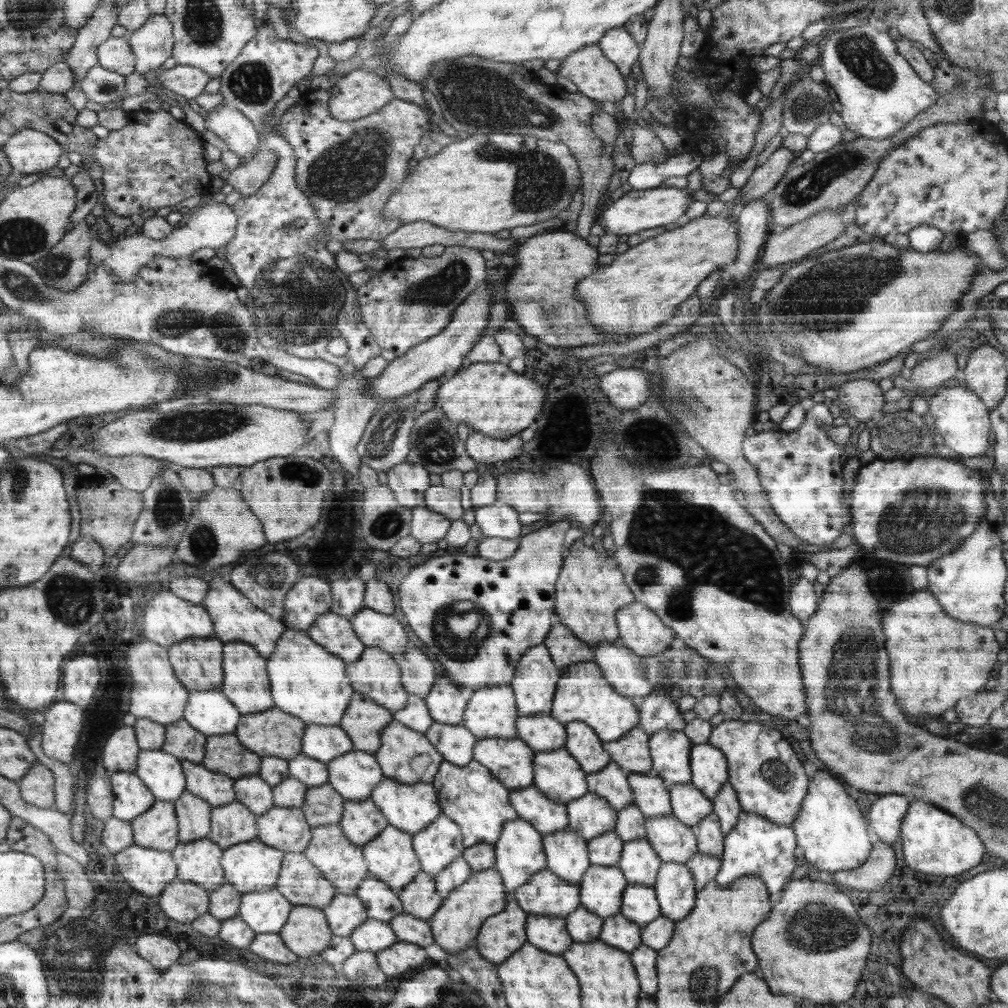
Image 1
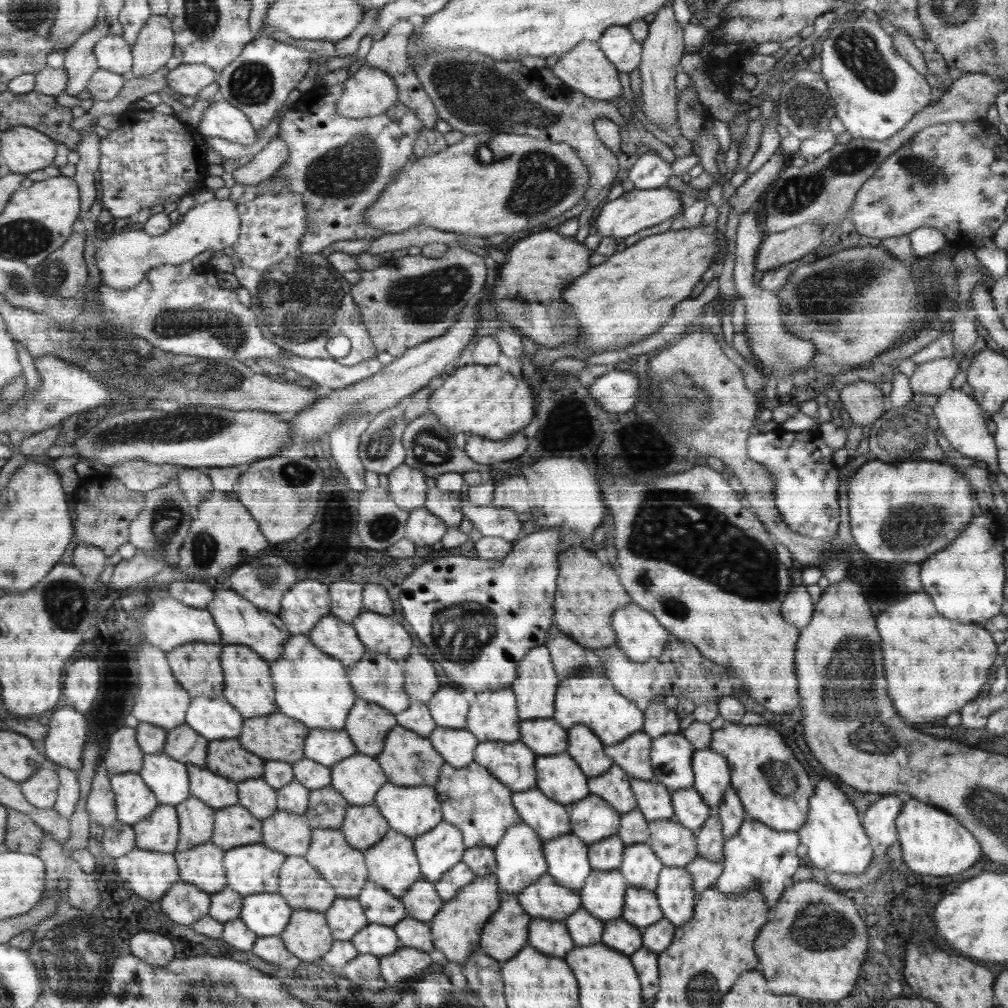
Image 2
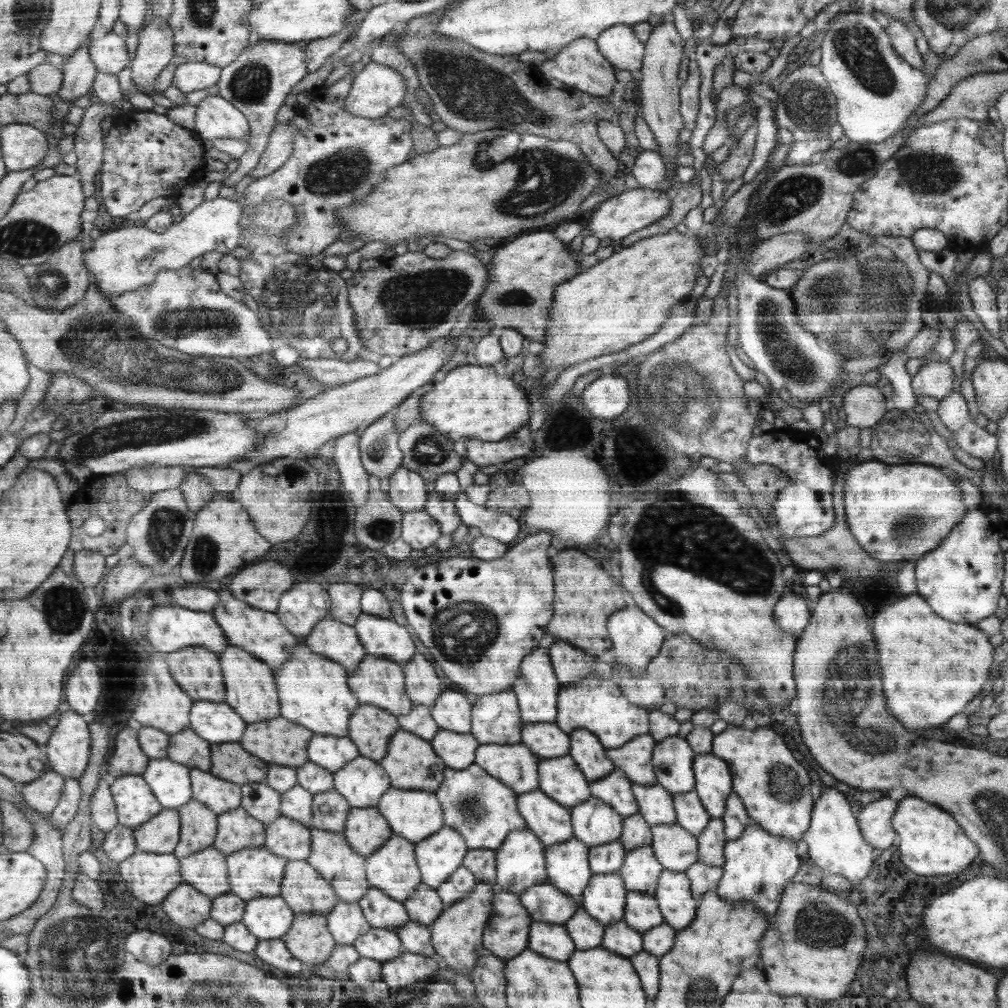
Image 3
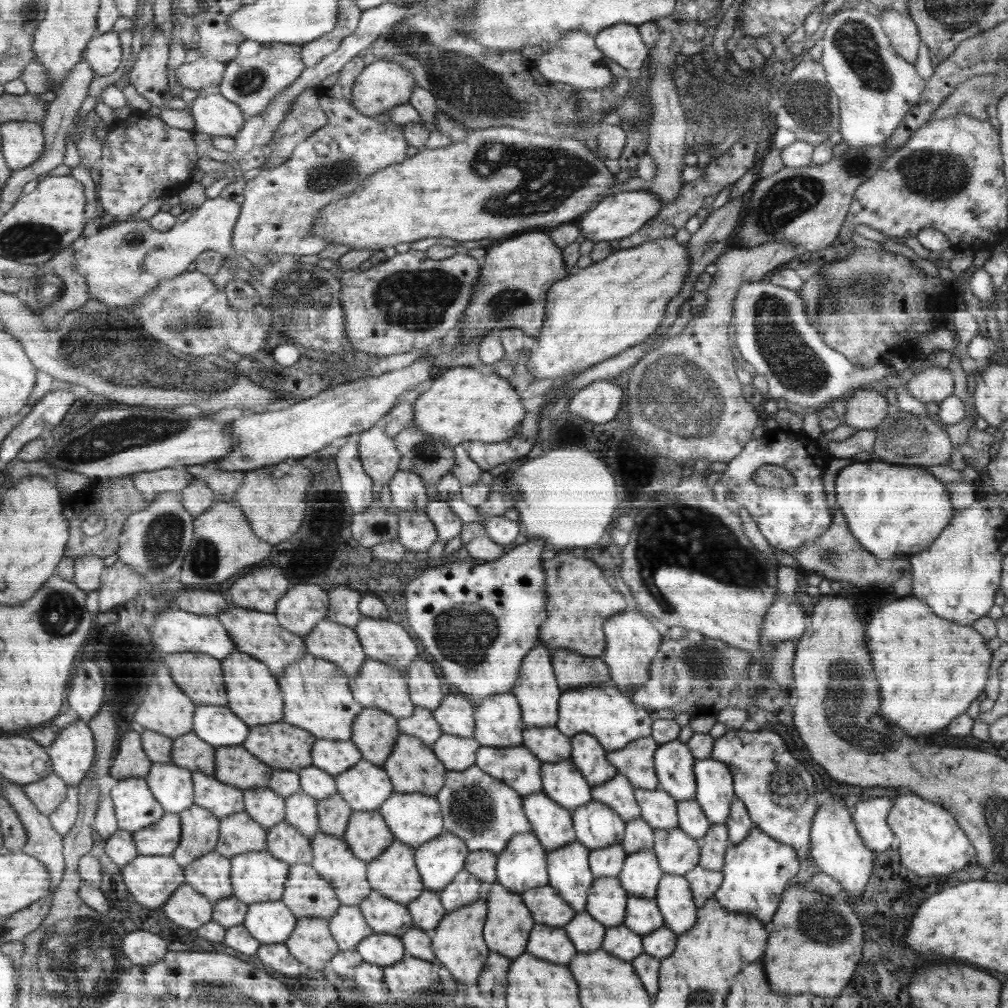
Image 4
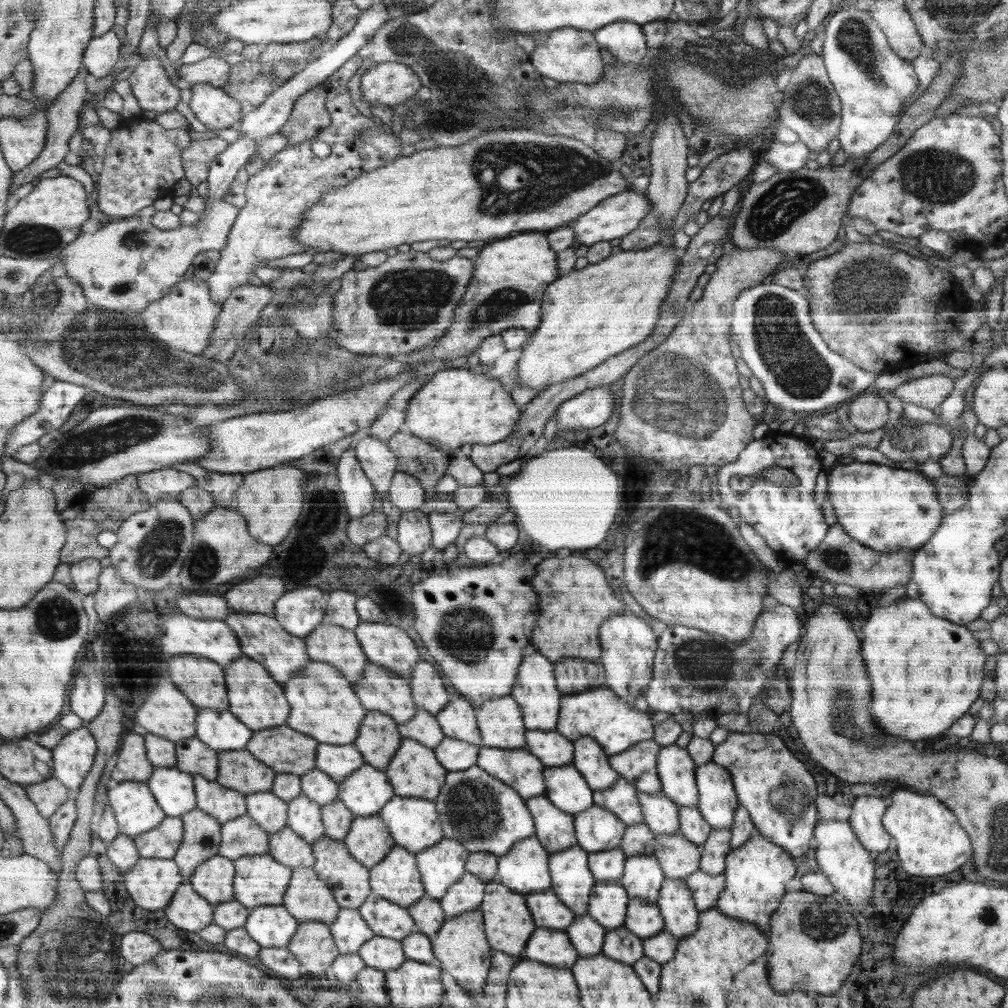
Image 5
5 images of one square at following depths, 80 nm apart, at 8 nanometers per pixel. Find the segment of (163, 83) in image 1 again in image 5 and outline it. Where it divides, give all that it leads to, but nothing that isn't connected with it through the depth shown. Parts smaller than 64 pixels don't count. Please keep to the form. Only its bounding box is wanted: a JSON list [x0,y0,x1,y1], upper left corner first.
[179,56,233,87]

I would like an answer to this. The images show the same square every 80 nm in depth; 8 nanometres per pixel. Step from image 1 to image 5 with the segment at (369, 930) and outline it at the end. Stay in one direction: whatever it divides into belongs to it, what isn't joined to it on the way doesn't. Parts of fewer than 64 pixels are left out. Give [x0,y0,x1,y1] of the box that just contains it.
[357,934,407,972]

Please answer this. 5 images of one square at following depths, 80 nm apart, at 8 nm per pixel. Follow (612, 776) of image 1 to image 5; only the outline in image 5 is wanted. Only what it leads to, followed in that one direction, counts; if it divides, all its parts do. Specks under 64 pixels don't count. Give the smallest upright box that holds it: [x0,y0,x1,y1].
[594,779,645,826]

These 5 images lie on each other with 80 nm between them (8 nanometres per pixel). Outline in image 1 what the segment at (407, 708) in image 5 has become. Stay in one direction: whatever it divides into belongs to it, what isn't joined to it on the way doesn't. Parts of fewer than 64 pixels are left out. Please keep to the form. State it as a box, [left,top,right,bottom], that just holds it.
[347,646,406,712]

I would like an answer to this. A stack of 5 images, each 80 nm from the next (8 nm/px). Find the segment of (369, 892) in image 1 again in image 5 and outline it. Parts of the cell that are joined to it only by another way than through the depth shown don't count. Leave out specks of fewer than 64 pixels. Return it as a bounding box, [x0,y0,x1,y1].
[358,895,416,941]

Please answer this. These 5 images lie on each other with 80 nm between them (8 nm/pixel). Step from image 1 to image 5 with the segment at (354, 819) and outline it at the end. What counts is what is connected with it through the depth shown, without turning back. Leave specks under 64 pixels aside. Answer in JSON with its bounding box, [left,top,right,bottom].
[344,815,396,867]

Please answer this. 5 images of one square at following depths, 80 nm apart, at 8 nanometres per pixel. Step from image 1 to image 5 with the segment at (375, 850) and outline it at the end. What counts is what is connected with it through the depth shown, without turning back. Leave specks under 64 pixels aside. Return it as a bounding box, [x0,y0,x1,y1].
[370,846,425,908]

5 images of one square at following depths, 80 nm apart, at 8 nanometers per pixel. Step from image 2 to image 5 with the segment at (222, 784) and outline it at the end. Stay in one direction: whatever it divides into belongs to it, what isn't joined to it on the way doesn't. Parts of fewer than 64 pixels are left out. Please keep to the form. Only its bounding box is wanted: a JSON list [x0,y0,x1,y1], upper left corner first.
[193,776,248,824]

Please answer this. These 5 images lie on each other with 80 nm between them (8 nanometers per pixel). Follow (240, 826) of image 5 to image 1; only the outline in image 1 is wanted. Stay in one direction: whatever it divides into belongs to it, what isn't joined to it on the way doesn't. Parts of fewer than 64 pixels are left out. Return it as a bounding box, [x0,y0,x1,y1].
[208,802,260,850]

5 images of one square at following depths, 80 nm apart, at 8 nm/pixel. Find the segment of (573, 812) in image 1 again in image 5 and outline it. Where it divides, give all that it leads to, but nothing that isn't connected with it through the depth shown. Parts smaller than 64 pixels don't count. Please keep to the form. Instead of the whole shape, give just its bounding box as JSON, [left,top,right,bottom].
[576,805,627,852]

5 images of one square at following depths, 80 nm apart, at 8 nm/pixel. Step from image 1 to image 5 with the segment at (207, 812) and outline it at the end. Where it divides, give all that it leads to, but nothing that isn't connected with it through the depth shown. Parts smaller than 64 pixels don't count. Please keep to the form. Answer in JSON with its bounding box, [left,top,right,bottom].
[171,808,221,883]

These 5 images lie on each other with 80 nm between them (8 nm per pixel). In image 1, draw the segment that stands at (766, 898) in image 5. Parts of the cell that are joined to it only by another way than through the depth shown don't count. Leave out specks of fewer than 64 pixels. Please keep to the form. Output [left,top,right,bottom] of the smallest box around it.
[714,811,798,896]

